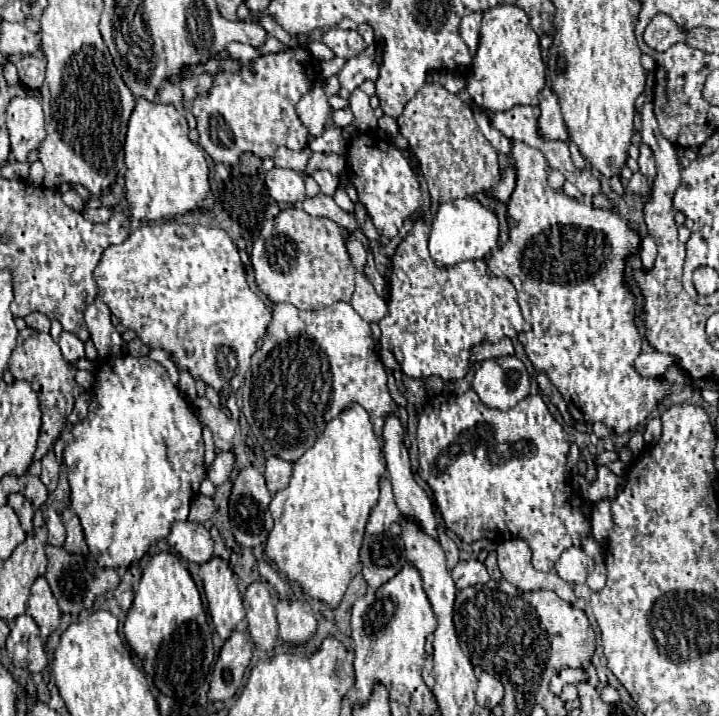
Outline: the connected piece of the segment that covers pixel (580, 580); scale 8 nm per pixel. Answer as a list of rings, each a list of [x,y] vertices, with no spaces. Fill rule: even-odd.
[[[573,546],[561,554],[559,562],[555,564],[555,570],[569,584],[585,584],[587,574],[593,572],[593,566],[595,562],[589,556],[585,556],[581,548]]]

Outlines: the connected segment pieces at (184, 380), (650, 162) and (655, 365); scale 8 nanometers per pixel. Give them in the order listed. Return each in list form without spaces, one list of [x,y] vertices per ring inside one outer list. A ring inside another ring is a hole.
[[[181,370],[179,374],[181,374],[181,378],[179,378],[179,388],[181,388],[185,400],[193,402],[193,400],[197,398],[197,392],[195,392],[195,380],[193,380],[193,378],[189,376],[189,372],[185,372],[185,370]]]
[[[639,144],[639,150],[641,150],[641,154],[639,154],[639,170],[647,176],[647,180],[649,182],[653,182],[653,178],[655,178],[655,160],[653,160],[653,152],[651,152],[651,148],[647,146],[647,144]]]
[[[641,352],[635,360],[635,370],[645,378],[659,378],[671,364],[675,364],[675,358],[669,354]]]

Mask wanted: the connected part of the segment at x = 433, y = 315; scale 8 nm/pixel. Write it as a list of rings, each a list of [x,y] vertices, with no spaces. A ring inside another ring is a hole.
[[[417,220],[391,258],[387,300],[389,314],[379,320],[381,344],[383,348],[393,352],[405,376],[425,378],[431,374],[439,374],[443,380],[455,380],[463,378],[469,372],[473,346],[483,342],[497,344],[503,336],[517,338],[517,334],[527,332],[531,326],[521,316],[515,286],[507,278],[493,276],[485,260],[463,260],[455,266],[439,268],[427,250],[429,232],[431,226],[425,220]]]

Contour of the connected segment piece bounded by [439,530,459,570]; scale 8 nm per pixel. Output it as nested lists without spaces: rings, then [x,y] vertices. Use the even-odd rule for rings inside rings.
[[[441,530],[439,532],[439,544],[441,544],[441,548],[443,548],[443,552],[445,552],[445,558],[447,558],[447,568],[449,570],[453,570],[453,566],[459,562],[459,548],[457,548],[457,544]]]

